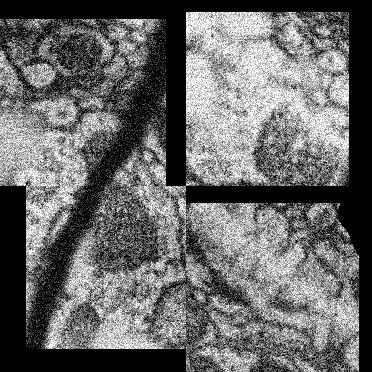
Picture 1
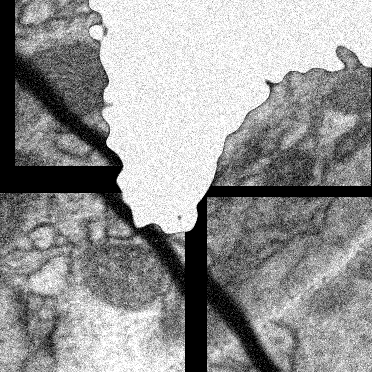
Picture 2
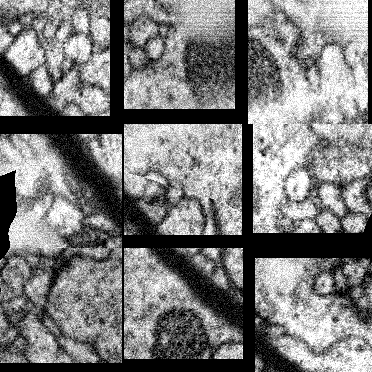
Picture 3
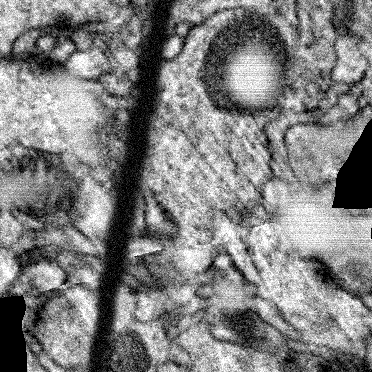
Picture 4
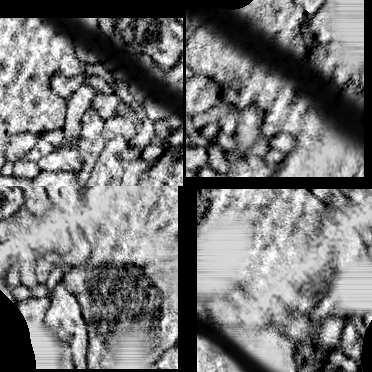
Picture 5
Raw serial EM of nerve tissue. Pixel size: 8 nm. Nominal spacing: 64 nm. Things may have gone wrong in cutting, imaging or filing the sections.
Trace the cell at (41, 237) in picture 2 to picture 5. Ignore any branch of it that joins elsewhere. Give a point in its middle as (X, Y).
(91, 126)

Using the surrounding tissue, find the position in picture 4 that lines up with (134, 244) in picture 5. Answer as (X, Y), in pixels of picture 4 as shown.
(212, 126)

